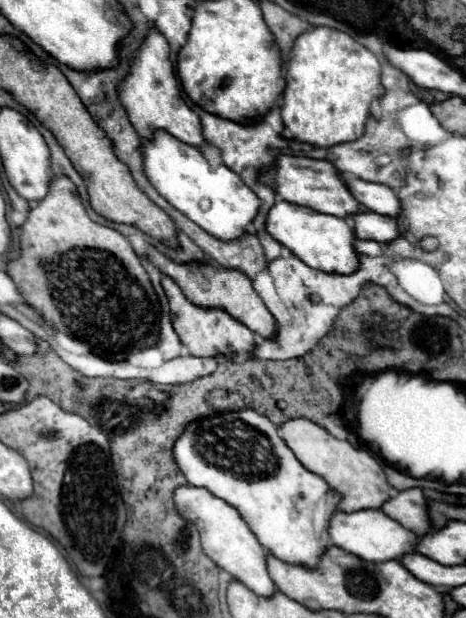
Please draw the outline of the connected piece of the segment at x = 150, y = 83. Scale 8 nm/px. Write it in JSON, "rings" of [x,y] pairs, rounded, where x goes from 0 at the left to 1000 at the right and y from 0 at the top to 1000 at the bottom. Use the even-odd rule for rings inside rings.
{"rings":[[[333,47],[320,50],[303,83],[281,99],[281,118],[255,138],[255,160],[260,160],[264,173],[273,176],[277,196],[285,199],[290,212],[307,225],[328,225],[333,212],[345,209],[345,212],[363,215],[367,222],[384,225],[388,231],[414,235],[423,241],[440,241],[448,235],[436,222],[431,189],[410,173],[401,173],[401,167],[388,157],[380,128],[376,128],[376,115],[371,115],[371,102],[363,95],[363,70],[354,66],[354,60],[341,50],[333,50]]]}

